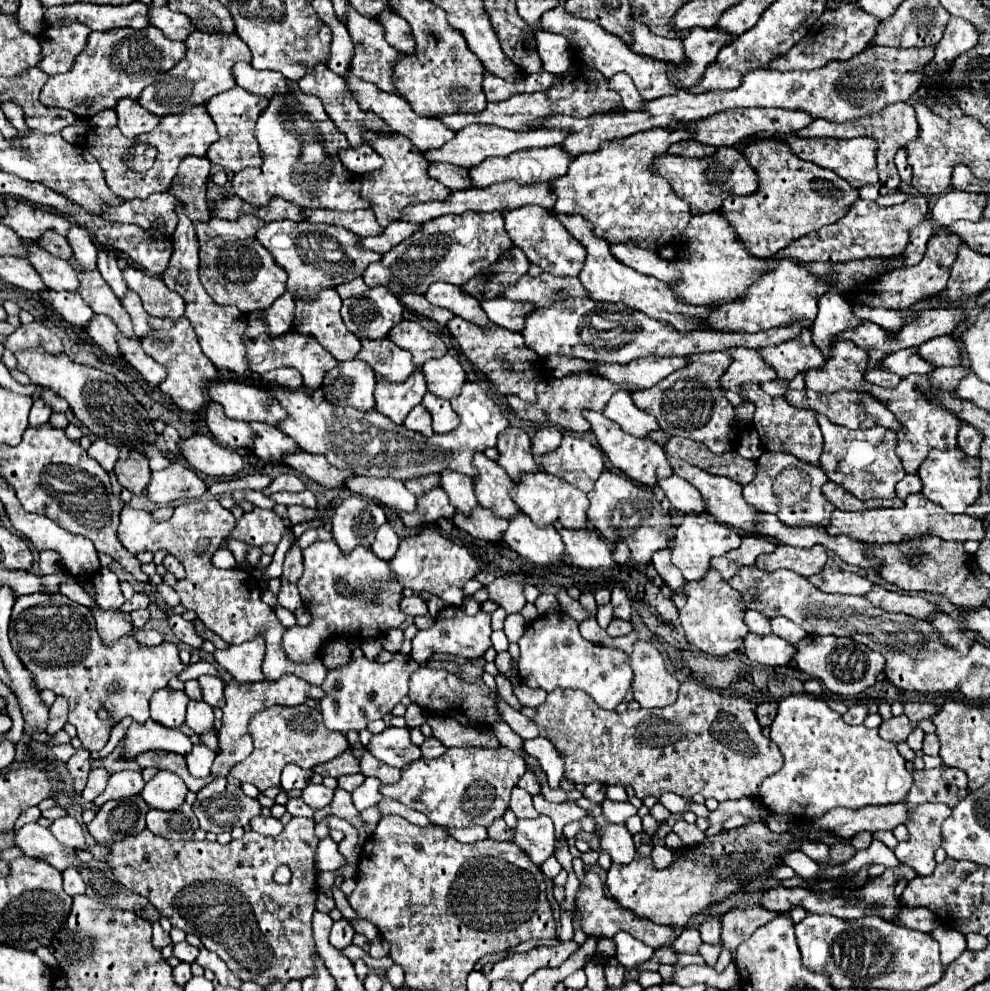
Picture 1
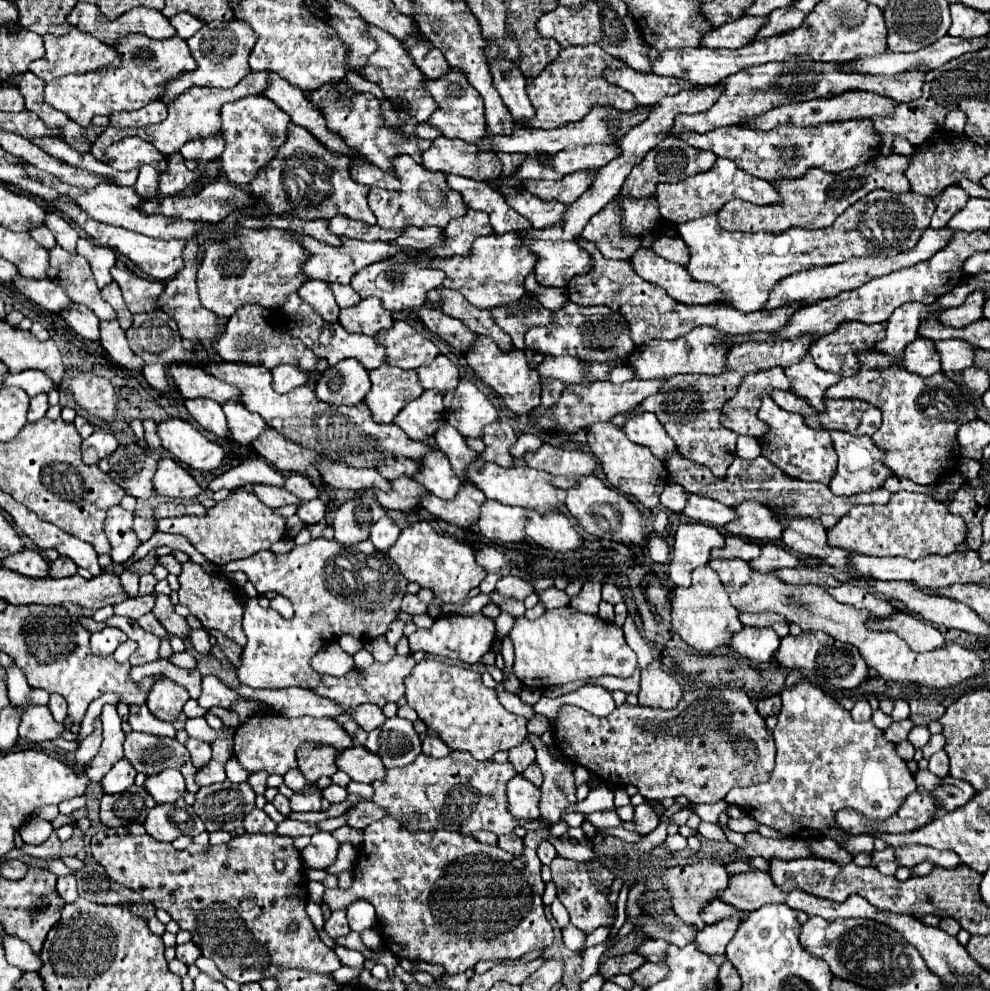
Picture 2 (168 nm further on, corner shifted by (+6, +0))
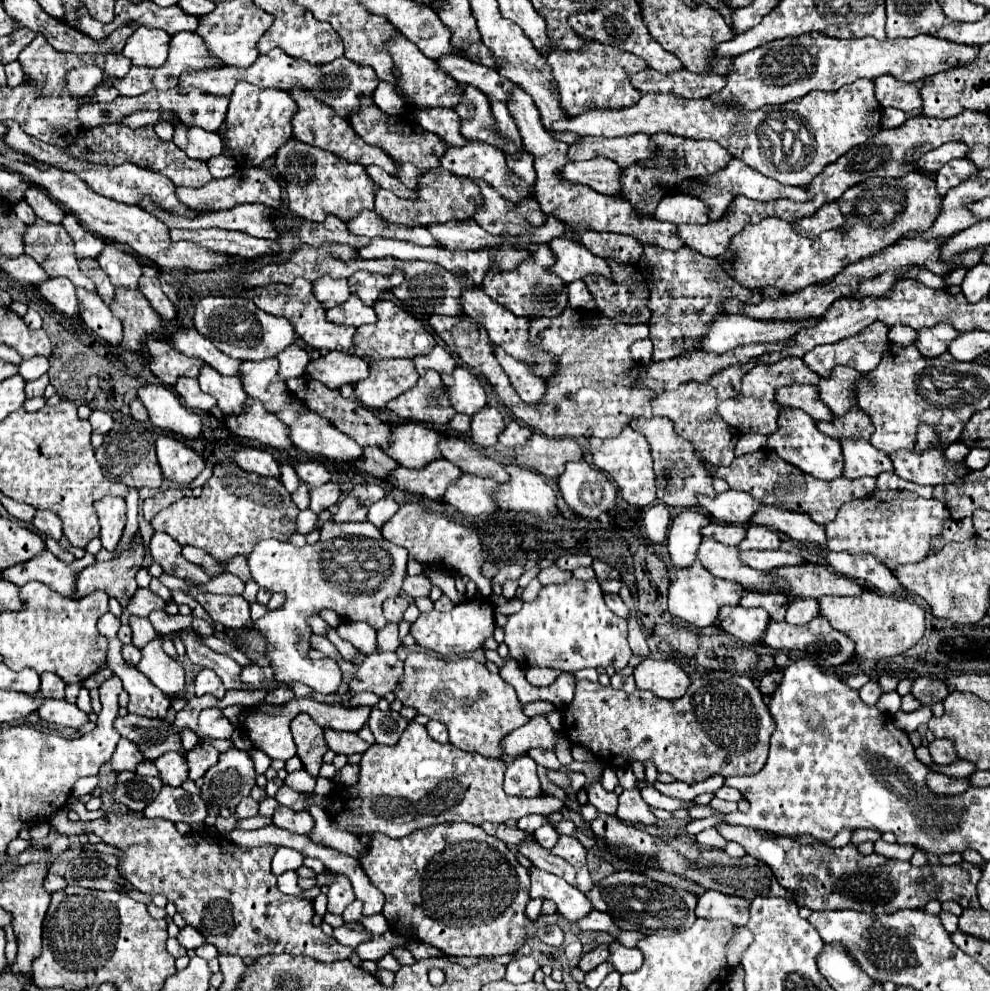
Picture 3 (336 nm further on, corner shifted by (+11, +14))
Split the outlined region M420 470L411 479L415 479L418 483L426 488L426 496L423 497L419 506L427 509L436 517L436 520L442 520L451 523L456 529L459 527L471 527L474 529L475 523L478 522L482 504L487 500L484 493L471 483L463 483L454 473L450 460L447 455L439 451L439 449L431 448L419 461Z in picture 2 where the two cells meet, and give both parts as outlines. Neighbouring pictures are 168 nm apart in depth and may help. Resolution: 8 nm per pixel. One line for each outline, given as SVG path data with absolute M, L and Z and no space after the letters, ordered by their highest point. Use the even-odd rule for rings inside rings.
M431 448L419 461L420 470L411 479L426 488L426 492L433 493L442 500L451 500L456 497L462 485L447 455L439 449Z
M462 483L454 499L442 500L433 493L426 492L419 506L432 513L436 520L441 519L446 523L451 523L456 529L459 527L474 529L482 504L486 500L487 497L474 484Z

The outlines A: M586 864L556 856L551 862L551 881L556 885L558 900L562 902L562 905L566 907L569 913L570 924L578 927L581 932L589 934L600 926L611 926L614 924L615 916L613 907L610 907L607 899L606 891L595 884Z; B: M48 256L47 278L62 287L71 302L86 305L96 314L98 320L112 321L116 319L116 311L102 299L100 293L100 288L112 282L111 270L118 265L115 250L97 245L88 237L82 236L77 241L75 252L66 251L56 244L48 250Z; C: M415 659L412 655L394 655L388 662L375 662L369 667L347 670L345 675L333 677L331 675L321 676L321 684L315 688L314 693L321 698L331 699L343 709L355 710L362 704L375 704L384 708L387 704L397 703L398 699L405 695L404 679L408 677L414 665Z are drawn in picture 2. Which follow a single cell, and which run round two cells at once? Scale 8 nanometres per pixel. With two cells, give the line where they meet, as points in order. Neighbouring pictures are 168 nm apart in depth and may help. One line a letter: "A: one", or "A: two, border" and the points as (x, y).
A: one
B: two, border (75, 251), (87, 260), (90, 274), (99, 288)
C: one

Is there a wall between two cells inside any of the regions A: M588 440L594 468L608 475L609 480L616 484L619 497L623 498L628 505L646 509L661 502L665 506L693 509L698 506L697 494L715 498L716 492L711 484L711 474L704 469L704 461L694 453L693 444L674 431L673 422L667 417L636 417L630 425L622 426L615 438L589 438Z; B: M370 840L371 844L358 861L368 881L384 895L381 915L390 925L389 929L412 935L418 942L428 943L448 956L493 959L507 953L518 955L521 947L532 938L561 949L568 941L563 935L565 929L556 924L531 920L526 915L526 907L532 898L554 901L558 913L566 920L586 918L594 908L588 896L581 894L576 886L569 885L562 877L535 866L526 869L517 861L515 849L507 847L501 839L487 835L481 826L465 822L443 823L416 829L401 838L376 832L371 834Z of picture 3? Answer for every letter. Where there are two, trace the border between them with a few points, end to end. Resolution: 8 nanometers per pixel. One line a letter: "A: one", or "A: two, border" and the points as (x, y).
A: two, border (629, 426), (640, 432), (648, 444), (653, 459), (655, 496), (658, 501)
B: two, border (528, 869), (528, 893), (532, 897)

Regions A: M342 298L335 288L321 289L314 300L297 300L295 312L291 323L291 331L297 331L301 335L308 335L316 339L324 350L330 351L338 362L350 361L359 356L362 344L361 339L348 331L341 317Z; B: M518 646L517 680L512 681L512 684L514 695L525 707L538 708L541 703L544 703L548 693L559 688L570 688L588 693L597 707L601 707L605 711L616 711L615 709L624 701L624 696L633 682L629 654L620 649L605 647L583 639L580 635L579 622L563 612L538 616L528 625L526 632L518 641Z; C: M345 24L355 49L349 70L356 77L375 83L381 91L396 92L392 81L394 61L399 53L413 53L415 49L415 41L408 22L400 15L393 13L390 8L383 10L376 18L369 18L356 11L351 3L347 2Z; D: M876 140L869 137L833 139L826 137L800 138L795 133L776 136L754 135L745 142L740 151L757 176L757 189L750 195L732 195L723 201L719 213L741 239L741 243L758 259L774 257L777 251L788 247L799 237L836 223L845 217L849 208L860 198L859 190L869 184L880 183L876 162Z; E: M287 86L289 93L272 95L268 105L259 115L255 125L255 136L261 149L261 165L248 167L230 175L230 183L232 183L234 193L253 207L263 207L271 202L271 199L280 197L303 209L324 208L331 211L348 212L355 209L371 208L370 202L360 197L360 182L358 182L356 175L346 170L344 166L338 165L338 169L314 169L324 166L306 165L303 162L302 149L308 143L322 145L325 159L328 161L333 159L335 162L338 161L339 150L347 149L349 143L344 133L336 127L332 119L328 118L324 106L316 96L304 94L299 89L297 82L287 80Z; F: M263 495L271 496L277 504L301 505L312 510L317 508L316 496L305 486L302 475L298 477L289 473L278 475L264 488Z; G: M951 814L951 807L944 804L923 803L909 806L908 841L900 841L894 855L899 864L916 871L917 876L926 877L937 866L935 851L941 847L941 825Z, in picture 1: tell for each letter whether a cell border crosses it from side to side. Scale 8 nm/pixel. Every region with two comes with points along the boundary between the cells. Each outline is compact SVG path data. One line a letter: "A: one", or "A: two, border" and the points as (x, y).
A: one
B: two, border (516, 680), (527, 684), (531, 688), (542, 688), (547, 693)
C: two, border (375, 18), (383, 28), (385, 40), (399, 52)
D: two, border (780, 137), (799, 158), (829, 168), (852, 186), (859, 189)
E: one
F: two, border (307, 488), (299, 491), (278, 491), (270, 495)
G: one

